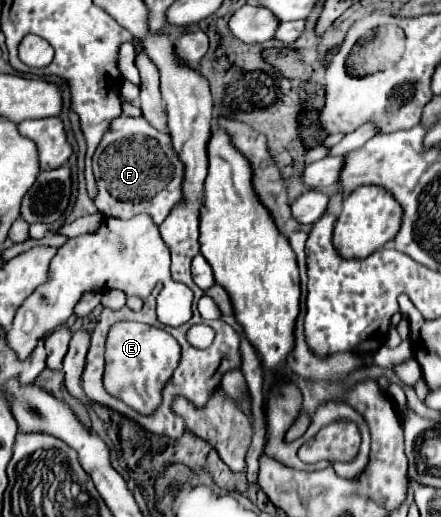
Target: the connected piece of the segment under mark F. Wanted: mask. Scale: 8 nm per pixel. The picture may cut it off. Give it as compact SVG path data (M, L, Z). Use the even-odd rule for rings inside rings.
M119 117L111 121L107 135L95 149L99 155L95 179L95 205L105 217L129 219L137 213L149 213L157 225L165 221L175 203L181 199L183 163L171 147L169 133L157 131L143 117Z

